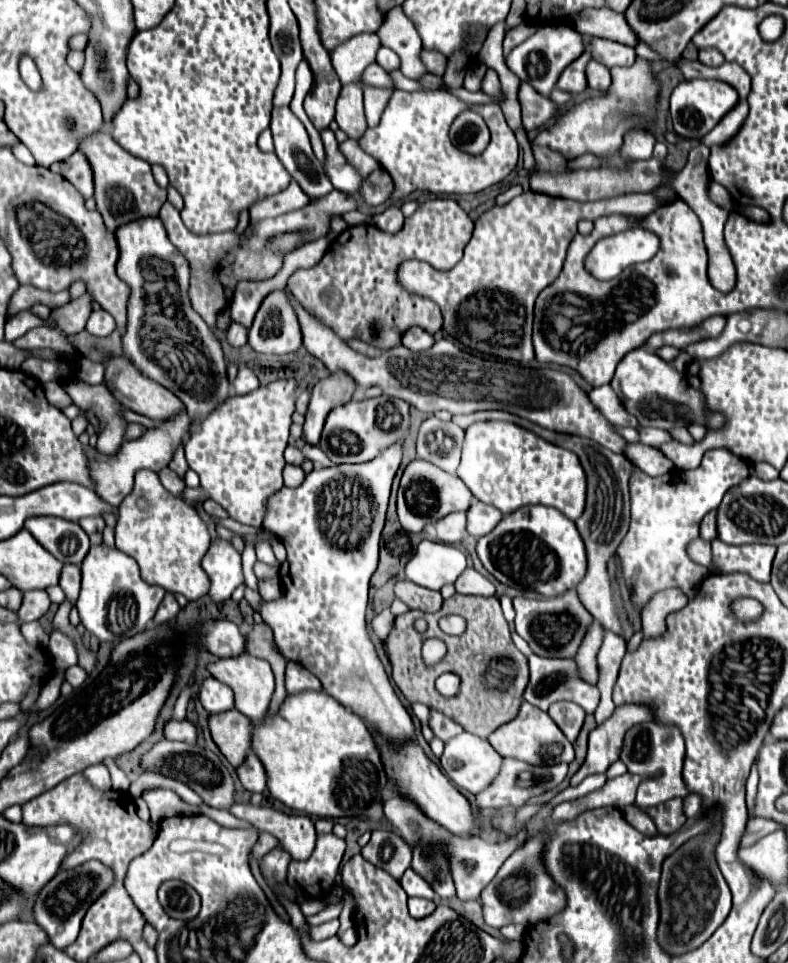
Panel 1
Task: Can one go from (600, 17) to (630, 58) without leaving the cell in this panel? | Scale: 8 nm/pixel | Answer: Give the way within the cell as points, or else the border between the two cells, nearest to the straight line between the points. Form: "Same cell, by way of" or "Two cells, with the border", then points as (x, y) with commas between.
Two cells, with the border (593, 37), (603, 38), (606, 40), (613, 40), (614, 42), (619, 42), (620, 44), (625, 44), (626, 46), (635, 48)

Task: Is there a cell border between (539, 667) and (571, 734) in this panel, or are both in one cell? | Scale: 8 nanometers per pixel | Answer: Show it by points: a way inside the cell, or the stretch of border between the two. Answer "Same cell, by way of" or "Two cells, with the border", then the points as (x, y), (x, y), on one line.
Two cells, with the border (548, 711), (549, 707), (555, 702), (570, 701), (579, 704), (586, 711), (587, 715)

